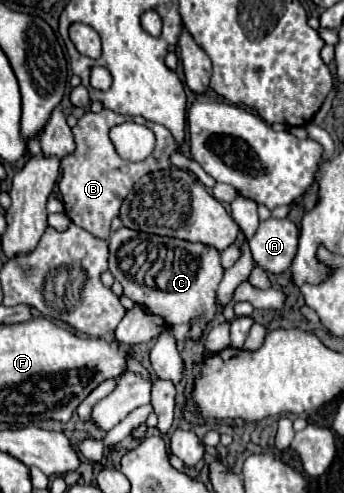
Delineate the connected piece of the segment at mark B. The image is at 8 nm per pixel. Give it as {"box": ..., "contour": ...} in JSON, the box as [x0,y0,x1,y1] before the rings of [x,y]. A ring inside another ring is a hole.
{"box":[59,110,179,240],"contour":[[[101,110],[99,114],[95,112],[87,112],[83,118],[79,118],[77,126],[73,128],[73,136],[75,136],[75,150],[67,156],[63,156],[61,160],[61,180],[59,180],[59,192],[65,204],[65,214],[69,216],[69,220],[77,226],[81,226],[83,230],[91,232],[93,236],[99,236],[101,240],[107,240],[111,234],[111,220],[119,214],[121,202],[127,198],[129,190],[133,188],[133,184],[149,174],[149,172],[157,172],[157,170],[165,170],[169,168],[169,158],[171,154],[175,154],[179,150],[177,140],[173,138],[173,134],[155,122],[149,122],[141,116],[121,116],[115,114],[111,110]],[[127,120],[133,120],[137,124],[145,124],[153,130],[157,144],[151,156],[147,156],[141,162],[127,162],[123,160],[111,138],[109,138],[109,130],[117,124],[123,124]]]}

